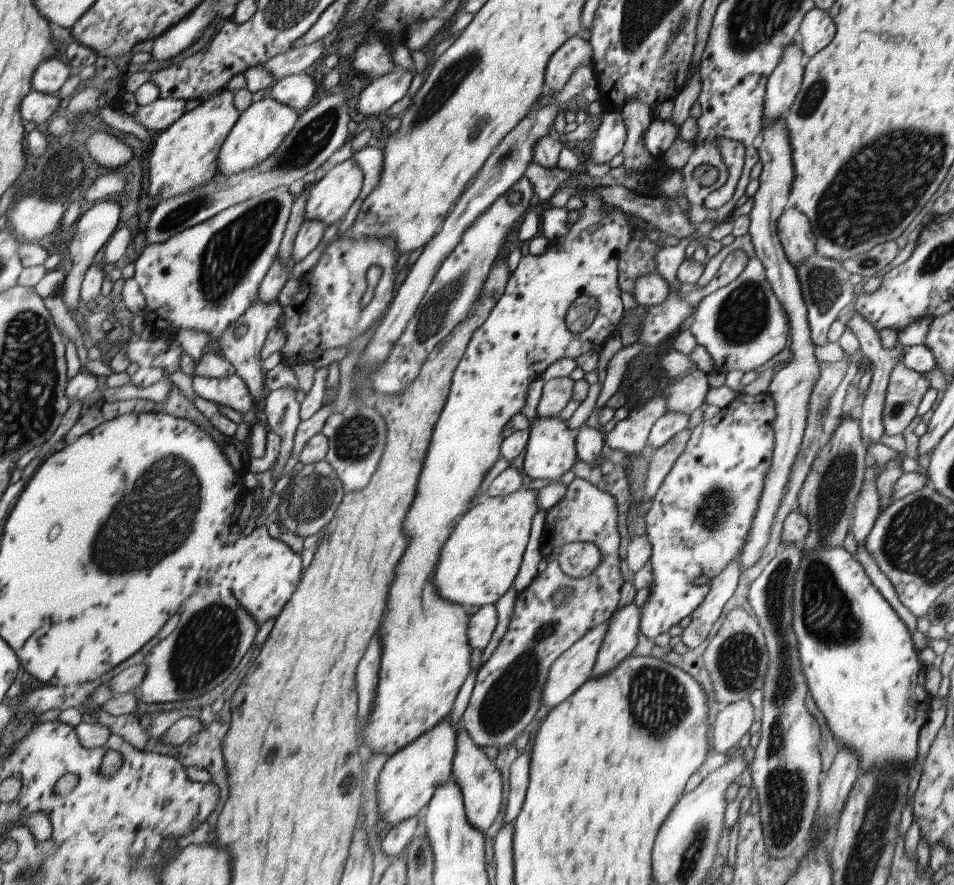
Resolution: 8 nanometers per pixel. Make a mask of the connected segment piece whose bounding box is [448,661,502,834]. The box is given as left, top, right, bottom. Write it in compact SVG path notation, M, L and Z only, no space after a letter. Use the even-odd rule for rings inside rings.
M474 661L469 674L467 674L465 681L458 691L451 713L448 715L448 724L451 726L456 737L450 776L461 790L467 823L483 834L487 828L491 826L499 812L502 787L499 772L497 768L494 767L493 761L489 761L489 758L485 756L482 750L471 741L471 738L460 724L475 683L476 672L478 671L476 668L479 668L476 665L478 665L478 663Z

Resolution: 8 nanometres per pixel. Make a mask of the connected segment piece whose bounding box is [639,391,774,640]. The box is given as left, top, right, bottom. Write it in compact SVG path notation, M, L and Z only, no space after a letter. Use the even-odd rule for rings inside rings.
M764 391L758 396L750 396L746 393L739 392L736 398L733 398L725 408L711 418L711 420L702 421L693 430L690 430L688 440L679 457L673 462L669 473L665 476L663 483L659 486L656 496L651 500L646 513L644 514L643 522L645 524L645 534L650 545L650 558L648 564L652 573L652 582L650 583L649 598L643 604L640 610L640 633L647 639L655 639L662 633L667 633L675 624L681 622L681 619L690 616L696 607L704 600L707 595L708 579L719 575L719 572L732 560L736 555L740 556L740 551L744 546L744 539L749 531L757 502L762 492L764 477L770 466L770 457L774 446L774 433L772 423L774 422L774 401L771 396Z

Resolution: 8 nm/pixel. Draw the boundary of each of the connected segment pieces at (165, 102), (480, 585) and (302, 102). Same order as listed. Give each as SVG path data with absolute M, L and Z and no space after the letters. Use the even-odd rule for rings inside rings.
M159 98L147 107L138 106L136 122L147 132L151 130L161 132L178 120L189 105L190 103L182 99Z
M532 485L503 497L483 497L457 520L432 570L432 586L442 600L461 607L482 608L494 605L505 594L518 574L530 521L538 510L535 493L536 485Z
M296 73L275 81L265 95L291 109L303 110L313 104L318 93L311 77L305 73Z

